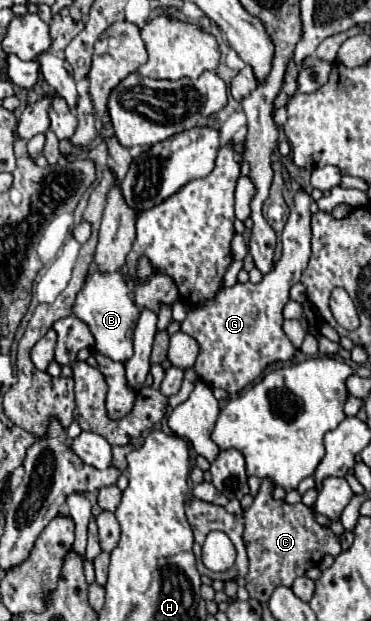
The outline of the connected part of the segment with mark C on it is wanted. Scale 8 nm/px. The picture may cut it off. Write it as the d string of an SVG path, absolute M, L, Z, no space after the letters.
M270 480L262 482L252 506L244 512L244 546L250 560L246 590L250 598L260 602L268 602L278 586L290 588L298 576L304 576L308 568L318 566L326 554L338 556L342 552L332 530L322 528L314 520L312 508L304 506L302 502L290 506L284 500L274 500Z

